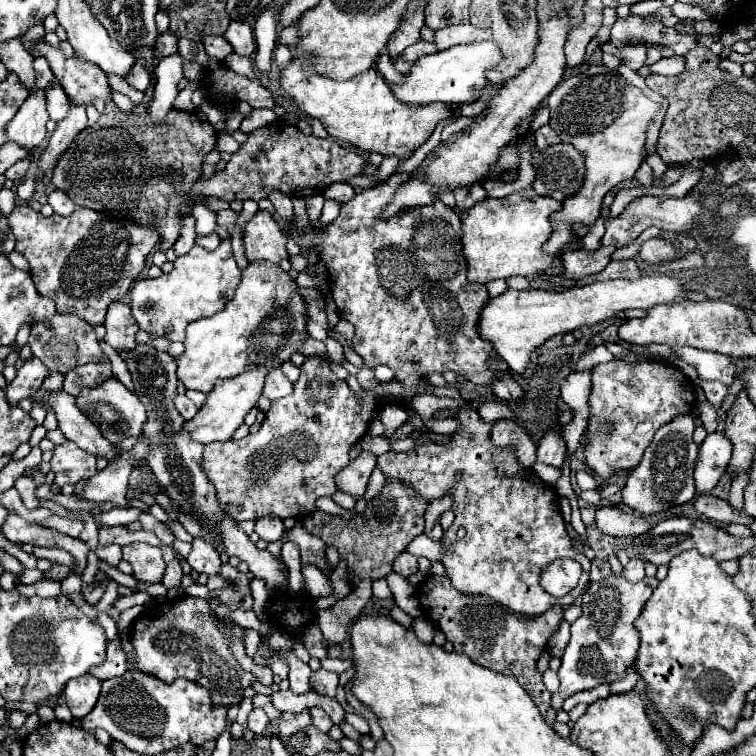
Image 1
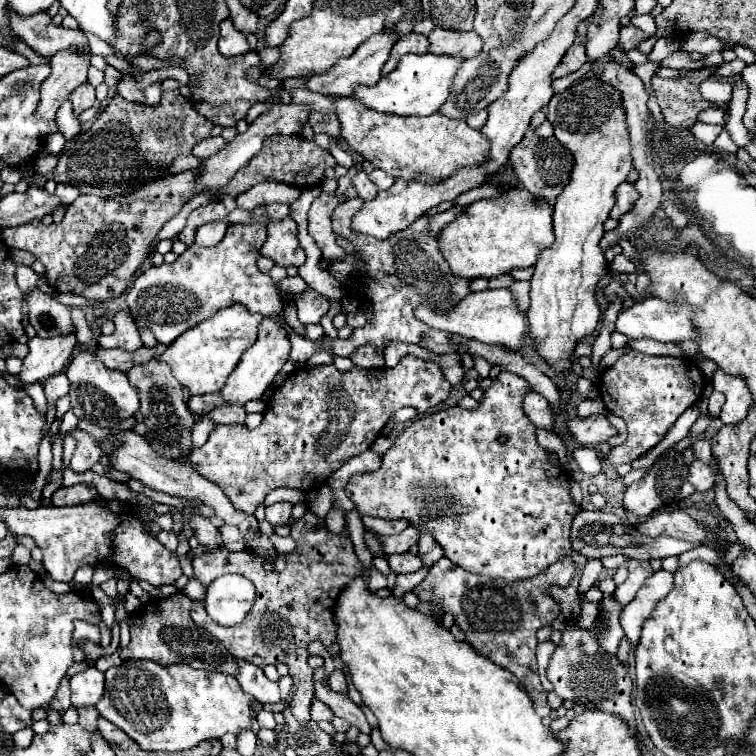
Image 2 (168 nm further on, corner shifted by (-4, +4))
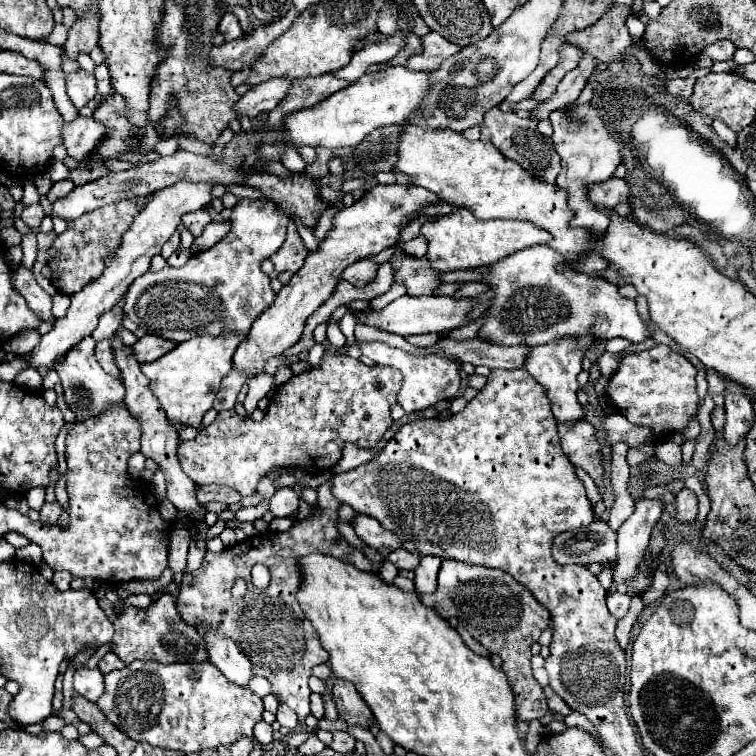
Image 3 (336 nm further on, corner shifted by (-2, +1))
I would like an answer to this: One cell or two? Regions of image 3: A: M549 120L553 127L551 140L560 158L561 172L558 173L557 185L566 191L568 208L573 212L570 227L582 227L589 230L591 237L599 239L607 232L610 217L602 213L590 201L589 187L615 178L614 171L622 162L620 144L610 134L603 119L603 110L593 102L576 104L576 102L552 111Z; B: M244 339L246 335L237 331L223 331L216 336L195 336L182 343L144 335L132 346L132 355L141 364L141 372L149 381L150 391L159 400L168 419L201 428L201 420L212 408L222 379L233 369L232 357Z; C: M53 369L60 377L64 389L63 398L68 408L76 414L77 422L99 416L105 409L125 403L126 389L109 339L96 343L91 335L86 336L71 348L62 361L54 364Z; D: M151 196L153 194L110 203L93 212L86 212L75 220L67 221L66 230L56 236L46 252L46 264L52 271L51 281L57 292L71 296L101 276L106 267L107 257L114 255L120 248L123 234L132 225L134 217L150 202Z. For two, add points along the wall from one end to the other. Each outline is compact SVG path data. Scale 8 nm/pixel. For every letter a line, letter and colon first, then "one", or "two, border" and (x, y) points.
A: one
B: two, border (177, 345), (174, 345), (156, 359), (141, 364)
C: two, border (97, 343), (94, 346), (94, 355), (97, 362), (106, 371), (120, 377)
D: one

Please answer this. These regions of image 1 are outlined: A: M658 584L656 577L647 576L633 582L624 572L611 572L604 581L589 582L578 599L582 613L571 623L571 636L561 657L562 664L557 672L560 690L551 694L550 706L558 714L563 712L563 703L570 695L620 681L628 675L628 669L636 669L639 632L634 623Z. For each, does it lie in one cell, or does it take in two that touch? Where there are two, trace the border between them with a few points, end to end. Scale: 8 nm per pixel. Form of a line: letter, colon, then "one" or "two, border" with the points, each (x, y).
A: one

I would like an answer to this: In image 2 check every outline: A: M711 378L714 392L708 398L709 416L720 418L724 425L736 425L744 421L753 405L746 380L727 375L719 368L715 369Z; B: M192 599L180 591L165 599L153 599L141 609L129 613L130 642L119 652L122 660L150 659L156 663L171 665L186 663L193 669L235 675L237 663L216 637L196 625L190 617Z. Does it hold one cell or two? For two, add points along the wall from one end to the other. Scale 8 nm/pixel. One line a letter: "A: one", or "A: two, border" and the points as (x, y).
A: two, border (714, 390), (718, 390), (724, 397), (719, 417)
B: one

